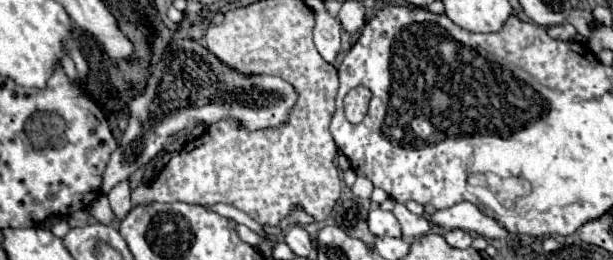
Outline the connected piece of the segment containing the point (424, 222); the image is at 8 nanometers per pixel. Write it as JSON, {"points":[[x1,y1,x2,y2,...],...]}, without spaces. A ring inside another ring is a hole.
{"points":[[395,204,393,214,395,214,395,218,397,218,399,224,401,224,403,238,419,238,419,236,427,234,429,228,431,228,427,218,423,218,423,216,415,216,415,214,409,212,403,204]]}

